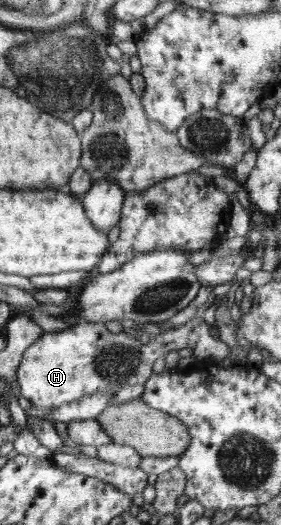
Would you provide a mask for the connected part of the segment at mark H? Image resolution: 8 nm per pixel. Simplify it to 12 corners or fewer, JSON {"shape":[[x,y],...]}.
{"shape":[[202,317],[151,337],[105,323],[44,332],[17,367],[37,408],[149,380],[153,362],[201,342],[224,358]]}

